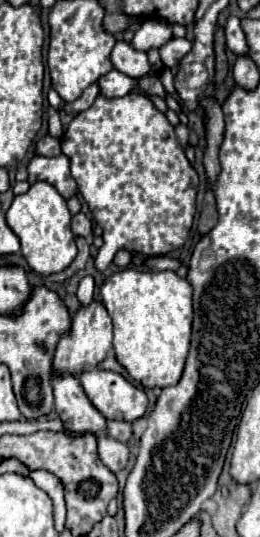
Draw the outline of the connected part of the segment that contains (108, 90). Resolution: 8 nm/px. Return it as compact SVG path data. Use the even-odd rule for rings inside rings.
M110 70L106 76L98 80L98 86L104 98L118 98L132 92L136 88L136 80L132 80L130 76L124 76L122 72Z

